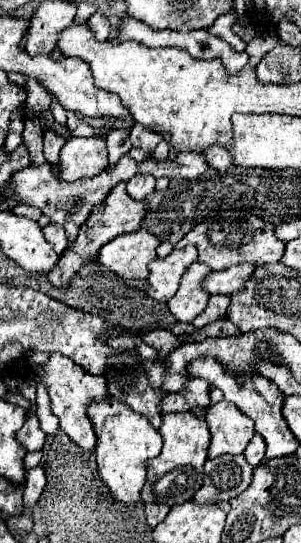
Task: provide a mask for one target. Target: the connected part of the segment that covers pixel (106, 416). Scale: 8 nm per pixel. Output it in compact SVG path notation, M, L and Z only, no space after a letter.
M111 397L99 403L89 403L87 415L95 427L97 445L95 445L95 457L99 475L113 493L113 497L121 503L141 503L139 491L145 481L145 461L159 455L163 447L161 435L153 429L153 425L147 421L147 417L135 413L127 407L127 403Z

